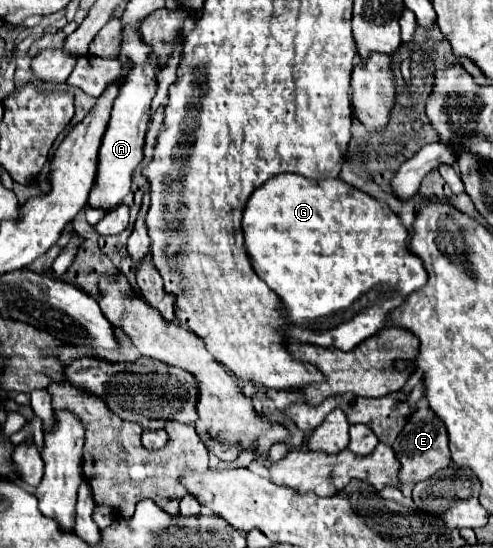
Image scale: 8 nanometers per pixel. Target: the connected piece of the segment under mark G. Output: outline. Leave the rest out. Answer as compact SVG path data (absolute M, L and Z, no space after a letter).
M293 174L275 176L271 182L257 188L253 192L253 196L249 198L249 202L243 210L243 234L245 234L245 246L251 256L253 270L287 306L289 320L291 320L291 328L287 330L287 336L291 342L307 342L307 344L315 344L315 346L323 346L323 348L333 346L343 352L353 350L357 344L361 344L363 340L367 340L369 336L373 336L381 328L385 328L389 322L389 314L395 308L399 308L401 304L405 304L405 300L409 298L411 292L425 286L425 268L423 268L421 260L417 260L417 256L413 256L413 252L409 252L409 244L407 244L409 234L407 234L407 228L403 226L403 222L399 220L399 216L393 214L393 210L385 202L375 200L367 192L363 192L339 178L311 180L311 178L303 178L303 176L293 176Z

